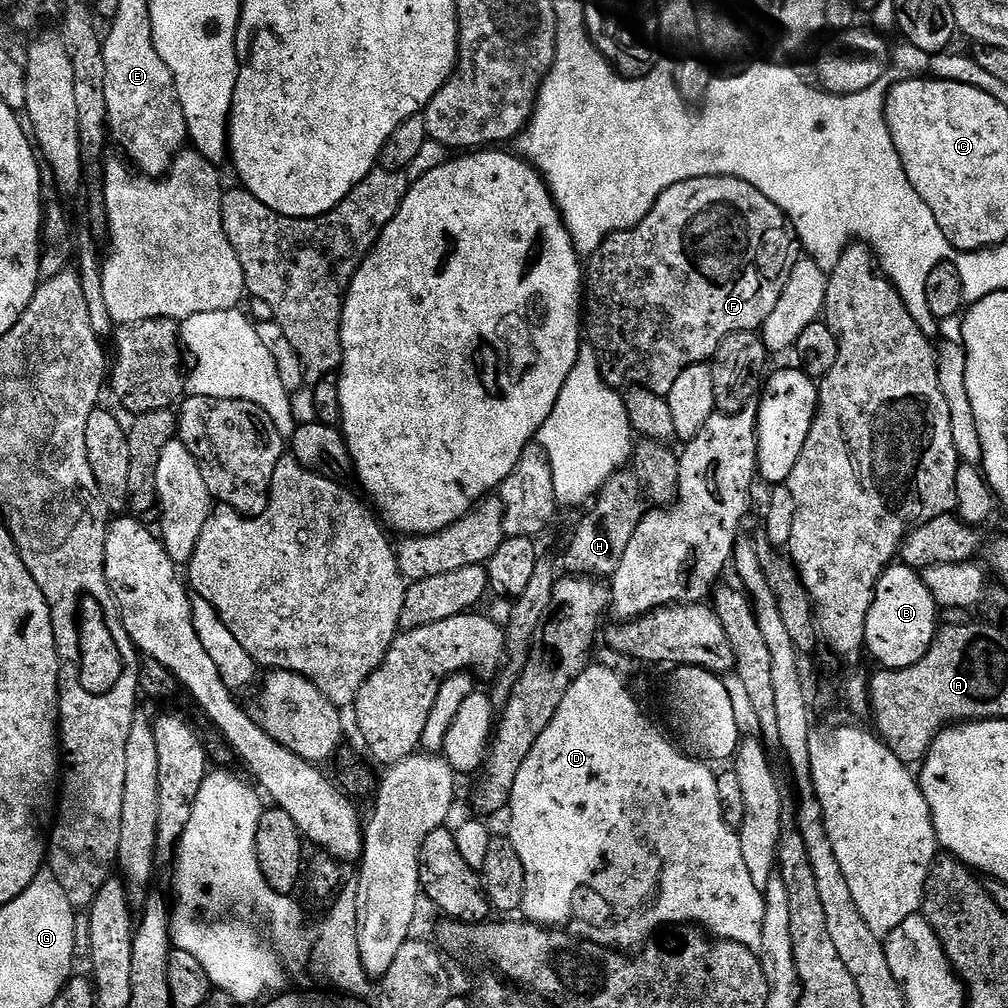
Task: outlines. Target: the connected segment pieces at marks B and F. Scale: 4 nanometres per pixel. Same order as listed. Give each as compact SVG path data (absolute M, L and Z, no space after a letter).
M903 562L893 563L876 583L876 597L870 606L864 643L866 652L884 670L914 666L932 648L936 640L938 603L927 580L915 568Z
M699 176L670 186L657 198L656 204L648 211L646 218L642 218L640 224L615 232L613 236L607 236L598 251L591 253L592 265L589 263L586 268L586 304L587 307L588 304L592 307L592 328L596 331L594 348L600 358L604 380L611 388L617 390L635 386L649 388L654 394L667 397L674 382L678 382L682 370L695 364L708 364L711 356L723 349L730 334L763 329L766 318L774 314L786 282L801 256L802 245L796 225L770 197L762 194L762 190L758 190L750 182L730 176Z

